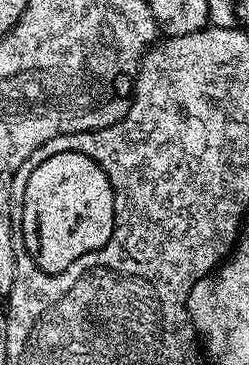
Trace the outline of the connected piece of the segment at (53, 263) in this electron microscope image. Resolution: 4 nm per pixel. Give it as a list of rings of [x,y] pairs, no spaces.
[[[58,152],[53,154],[53,158],[45,158],[45,162],[41,162],[37,166],[37,170],[33,170],[33,174],[29,174],[29,182],[25,186],[23,195],[23,207],[17,212],[17,228],[18,231],[19,228],[23,231],[21,242],[35,259],[41,271],[52,274],[60,272],[73,266],[73,262],[77,262],[77,258],[81,258],[81,254],[89,254],[93,250],[105,246],[105,242],[109,242],[109,238],[113,234],[114,225],[113,186],[105,174],[105,170],[101,170],[101,166],[97,162],[93,162],[93,158],[76,152]]]

